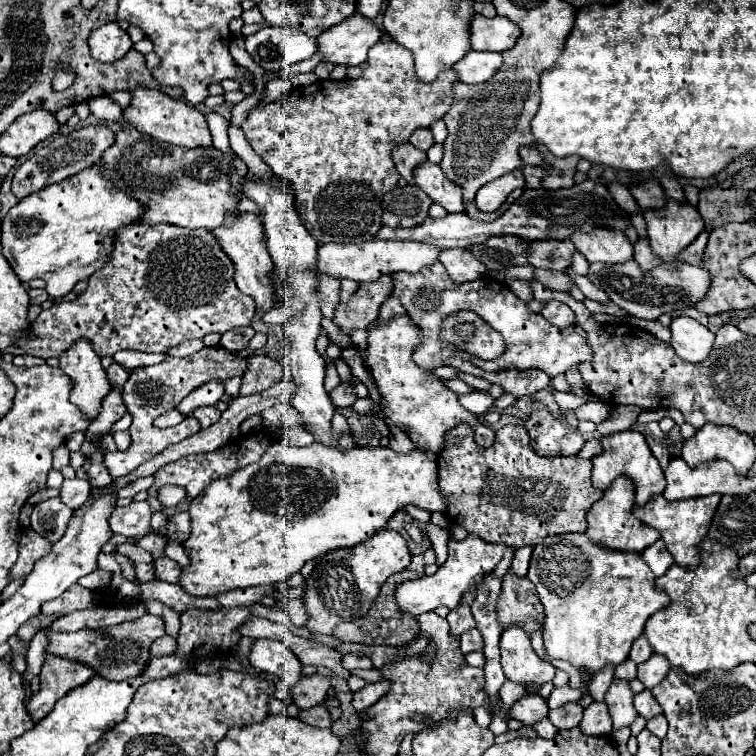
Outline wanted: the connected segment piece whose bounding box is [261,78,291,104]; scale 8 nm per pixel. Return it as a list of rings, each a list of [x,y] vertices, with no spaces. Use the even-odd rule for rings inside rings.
[[[279,78],[269,80],[269,82],[267,82],[267,90],[265,90],[265,98],[263,98],[261,104],[267,104],[267,102],[273,102],[273,100],[283,98],[289,88],[291,88],[289,82],[279,82]]]

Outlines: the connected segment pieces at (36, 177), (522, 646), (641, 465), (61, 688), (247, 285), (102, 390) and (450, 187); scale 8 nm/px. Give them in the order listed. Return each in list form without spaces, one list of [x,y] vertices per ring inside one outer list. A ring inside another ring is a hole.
[[[93,124],[93,126],[85,126],[79,130],[71,132],[71,138],[67,136],[59,136],[55,138],[55,144],[47,144],[43,146],[39,152],[35,152],[27,162],[23,162],[11,182],[11,190],[13,194],[21,200],[33,192],[39,192],[41,188],[49,186],[49,184],[57,184],[73,174],[77,174],[79,170],[89,168],[91,164],[99,162],[101,154],[115,142],[115,134],[111,128],[107,128],[105,124]]]
[[[511,626],[501,634],[501,666],[505,678],[521,686],[543,686],[555,678],[555,666],[541,660],[531,648],[531,640],[521,626]]]
[[[625,430],[625,432],[615,432],[609,436],[603,436],[601,446],[603,446],[603,454],[599,454],[591,460],[593,462],[593,486],[595,488],[605,490],[617,476],[629,474],[635,482],[635,488],[637,488],[637,498],[635,498],[637,506],[643,506],[651,496],[661,494],[665,490],[667,482],[665,482],[663,470],[661,470],[657,458],[651,454],[651,450],[645,442],[645,436],[641,432]]]
[[[47,654],[43,670],[39,674],[41,688],[25,704],[31,720],[39,722],[41,718],[45,718],[55,706],[55,702],[63,698],[63,694],[69,694],[71,690],[75,690],[75,686],[83,686],[83,682],[89,682],[93,674],[95,672],[83,666],[81,662],[71,662],[71,660]]]
[[[227,214],[227,222],[223,226],[217,226],[215,230],[209,230],[215,234],[215,240],[219,246],[223,246],[223,252],[229,254],[233,266],[235,266],[235,284],[243,294],[249,294],[255,304],[264,311],[273,309],[278,304],[275,301],[275,290],[271,288],[271,282],[267,274],[271,272],[271,256],[267,254],[267,246],[263,246],[263,224],[257,214]]]
[[[79,340],[59,358],[61,370],[71,378],[71,404],[83,410],[85,418],[93,422],[99,416],[101,400],[109,394],[111,384],[101,366],[99,356],[91,350],[87,340]]]
[[[427,160],[415,166],[415,186],[419,186],[435,204],[441,204],[449,214],[463,212],[463,192],[447,180],[439,164]]]

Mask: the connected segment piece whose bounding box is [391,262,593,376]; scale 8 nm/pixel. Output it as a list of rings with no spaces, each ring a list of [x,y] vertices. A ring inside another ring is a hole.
[[[435,262],[435,266],[429,266],[427,270],[421,270],[419,274],[393,274],[393,292],[391,296],[399,298],[403,302],[403,308],[407,310],[407,316],[415,322],[415,326],[421,330],[421,346],[415,348],[415,364],[433,370],[437,366],[443,366],[443,360],[449,356],[459,356],[463,360],[469,360],[471,364],[487,370],[487,372],[497,372],[497,370],[509,370],[509,368],[539,368],[545,370],[549,376],[563,374],[569,366],[581,364],[585,360],[591,360],[591,348],[581,338],[579,334],[569,334],[563,336],[555,326],[551,326],[541,314],[535,314],[527,308],[525,302],[521,302],[503,282],[497,282],[489,276],[473,280],[473,282],[463,282],[455,284],[449,276],[447,270],[441,262]],[[459,310],[471,310],[479,314],[493,330],[497,330],[503,340],[505,340],[505,352],[495,358],[495,360],[481,360],[475,358],[473,354],[469,356],[467,352],[451,346],[449,342],[443,340],[439,334],[439,320],[445,320],[453,312]]]

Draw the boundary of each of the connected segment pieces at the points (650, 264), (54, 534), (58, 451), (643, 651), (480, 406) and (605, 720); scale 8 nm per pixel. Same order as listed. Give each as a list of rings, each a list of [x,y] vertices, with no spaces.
[[[639,238],[635,242],[635,256],[633,258],[639,262],[639,266],[641,266],[643,272],[649,272],[649,270],[653,270],[655,266],[661,264],[659,258],[655,258],[655,254],[653,254],[647,238]]]
[[[49,498],[39,504],[35,504],[31,514],[31,528],[47,538],[49,542],[57,542],[69,524],[73,510],[67,508],[61,498]]]
[[[65,444],[53,450],[53,468],[63,468],[69,464],[69,450]]]
[[[641,634],[641,636],[633,642],[633,648],[631,648],[629,658],[631,658],[633,662],[641,664],[641,662],[649,660],[649,658],[651,658],[651,654],[653,654],[653,650],[651,650],[651,646],[649,646],[649,642],[647,642],[645,634]]]
[[[471,392],[471,394],[461,394],[459,396],[459,404],[463,408],[467,408],[469,412],[481,416],[481,414],[485,414],[493,406],[493,398],[483,394],[483,392]]]
[[[593,700],[591,706],[585,710],[585,716],[583,716],[579,728],[587,736],[607,736],[611,732],[611,728],[613,728],[607,704]]]

